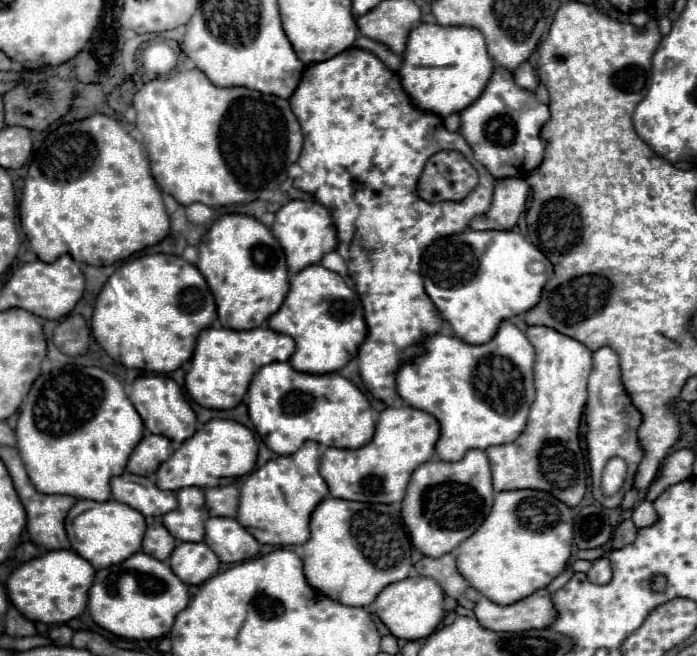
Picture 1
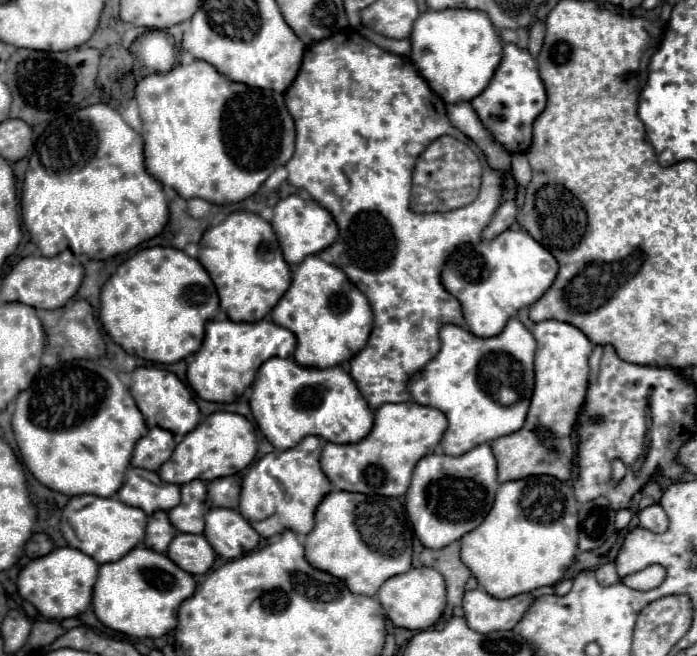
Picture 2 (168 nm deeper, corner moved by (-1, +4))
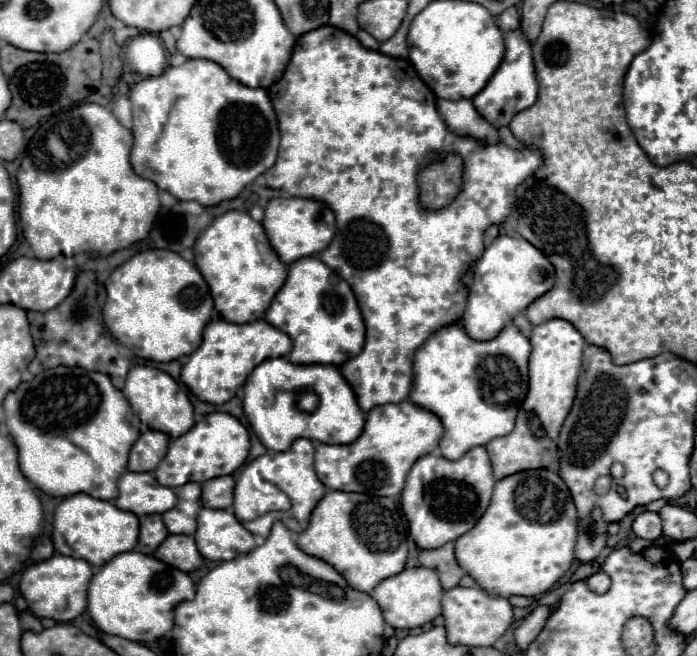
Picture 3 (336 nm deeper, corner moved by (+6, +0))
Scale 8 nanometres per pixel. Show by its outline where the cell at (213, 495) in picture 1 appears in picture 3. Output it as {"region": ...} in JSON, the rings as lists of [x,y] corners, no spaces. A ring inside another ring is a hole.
{"region":[[[231,475],[215,477],[203,483],[203,495],[201,501],[205,507],[219,507],[219,509],[231,509],[233,505],[233,487],[235,481]]]}

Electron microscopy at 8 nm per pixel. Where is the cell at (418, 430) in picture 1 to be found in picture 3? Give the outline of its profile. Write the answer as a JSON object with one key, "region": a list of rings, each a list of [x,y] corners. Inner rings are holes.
{"region":[[[407,399],[401,403],[379,405],[367,413],[365,429],[355,443],[317,445],[315,473],[321,479],[321,483],[329,489],[393,497],[403,491],[405,477],[413,463],[419,457],[431,453],[439,445],[441,437],[443,425],[435,413],[417,407]]]}

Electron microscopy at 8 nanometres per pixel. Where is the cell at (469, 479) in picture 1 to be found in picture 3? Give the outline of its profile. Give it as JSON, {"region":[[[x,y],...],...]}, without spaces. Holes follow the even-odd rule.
{"region":[[[473,447],[459,461],[425,455],[407,475],[401,493],[401,509],[409,521],[409,533],[421,549],[435,549],[443,543],[455,541],[467,533],[485,513],[495,477],[491,475],[491,461],[485,447]]]}

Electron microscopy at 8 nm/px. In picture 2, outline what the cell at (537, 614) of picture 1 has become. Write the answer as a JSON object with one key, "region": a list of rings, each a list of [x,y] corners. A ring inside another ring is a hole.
{"region":[[[474,589],[464,595],[462,609],[470,629],[486,635],[490,631],[514,629],[532,603],[534,597],[530,593],[522,593],[510,599],[494,599],[484,589]]]}

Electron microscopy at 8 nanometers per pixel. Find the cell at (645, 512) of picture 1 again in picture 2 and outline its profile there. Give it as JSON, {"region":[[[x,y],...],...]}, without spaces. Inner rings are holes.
{"region":[[[650,505],[638,513],[640,527],[650,529],[654,533],[664,533],[668,529],[668,515],[660,505]]]}

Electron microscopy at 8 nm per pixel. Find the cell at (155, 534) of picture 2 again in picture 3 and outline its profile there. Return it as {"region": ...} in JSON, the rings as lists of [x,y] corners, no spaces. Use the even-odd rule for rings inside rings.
{"region":[[[159,513],[155,515],[143,515],[141,517],[141,533],[139,533],[139,551],[145,555],[151,555],[159,543],[169,535],[167,527],[163,525],[163,519]]]}

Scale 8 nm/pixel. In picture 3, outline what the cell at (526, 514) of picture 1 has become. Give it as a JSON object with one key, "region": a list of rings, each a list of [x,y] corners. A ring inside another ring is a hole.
{"region":[[[531,469],[513,473],[495,483],[491,503],[479,523],[455,541],[455,557],[459,559],[459,565],[477,581],[477,585],[491,591],[491,595],[537,597],[549,591],[567,573],[575,559],[575,541],[577,511],[567,485],[555,471]]]}

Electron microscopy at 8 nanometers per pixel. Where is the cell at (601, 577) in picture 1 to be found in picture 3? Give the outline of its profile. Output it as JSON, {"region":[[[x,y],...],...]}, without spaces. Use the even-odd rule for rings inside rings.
{"region":[[[603,571],[591,575],[585,583],[587,583],[587,587],[589,587],[593,593],[605,593],[605,591],[611,587],[611,579],[609,579],[609,575],[603,573]]]}

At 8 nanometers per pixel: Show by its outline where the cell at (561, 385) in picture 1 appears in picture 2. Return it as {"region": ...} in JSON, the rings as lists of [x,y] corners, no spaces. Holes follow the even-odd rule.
{"region":[[[540,321],[532,335],[538,343],[534,359],[534,397],[520,431],[492,441],[492,453],[498,461],[498,481],[516,481],[532,475],[552,475],[560,481],[572,479],[572,427],[584,403],[588,389],[588,357],[592,343],[574,325],[558,321]]]}

